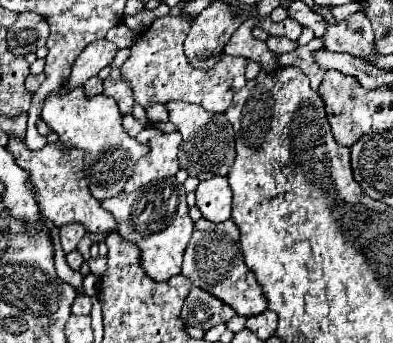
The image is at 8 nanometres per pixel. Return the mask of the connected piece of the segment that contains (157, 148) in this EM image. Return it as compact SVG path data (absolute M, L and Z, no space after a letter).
M144 128L142 132L138 132L136 136L138 142L146 142L150 152L148 156L144 156L142 160L138 160L134 174L130 176L128 184L126 184L126 192L132 192L152 180L160 180L160 178L168 178L174 176L178 172L178 146L180 146L180 132L172 132L172 134L164 134L156 128Z

